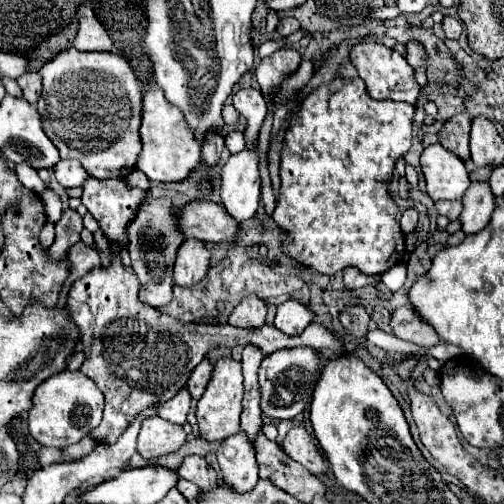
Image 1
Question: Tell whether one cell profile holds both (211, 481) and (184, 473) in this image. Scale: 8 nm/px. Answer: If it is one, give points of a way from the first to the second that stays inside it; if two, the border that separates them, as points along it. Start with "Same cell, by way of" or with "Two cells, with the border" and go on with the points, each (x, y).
Same cell, by way of (199, 474)

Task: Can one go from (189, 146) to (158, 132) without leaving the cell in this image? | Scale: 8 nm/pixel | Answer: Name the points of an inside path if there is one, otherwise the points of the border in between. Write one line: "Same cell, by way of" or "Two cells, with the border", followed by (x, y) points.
Same cell, by way of (174, 139)

